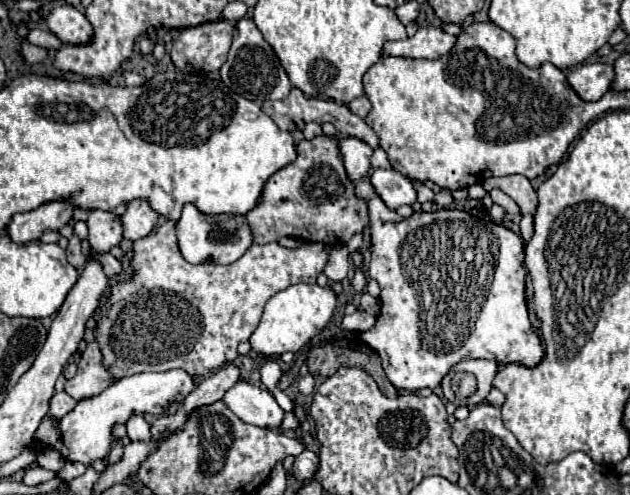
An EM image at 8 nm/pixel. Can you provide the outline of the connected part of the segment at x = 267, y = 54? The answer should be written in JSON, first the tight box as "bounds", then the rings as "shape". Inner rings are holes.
{"bounds":[220,18,292,102],"shape":[[[242,18],[234,24],[234,40],[232,48],[228,52],[226,62],[220,68],[222,82],[234,90],[236,94],[250,98],[252,102],[264,102],[264,100],[282,100],[290,94],[292,84],[288,80],[288,74],[280,66],[280,60],[276,58],[270,44],[262,38],[260,30],[252,22],[252,18]]]}

